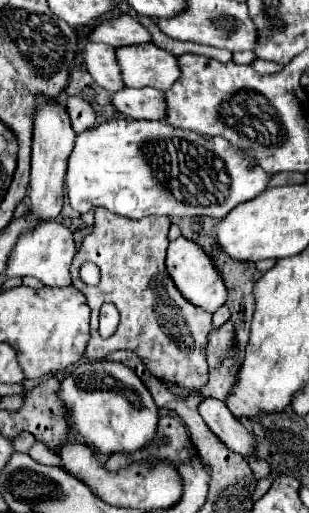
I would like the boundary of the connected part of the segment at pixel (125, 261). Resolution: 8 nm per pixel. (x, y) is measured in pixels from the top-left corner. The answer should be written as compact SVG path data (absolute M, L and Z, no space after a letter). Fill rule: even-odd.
M98 208L96 210L96 222L92 232L84 238L78 254L72 260L70 266L70 274L72 274L72 284L86 296L88 306L92 308L92 338L86 346L86 358L94 360L102 360L106 358L110 352L114 350L134 350L144 364L148 366L148 370L158 376L164 382L176 382L180 386L186 388L202 388L202 384L208 380L208 364L206 364L206 344L208 344L208 332L210 322L212 322L212 314L204 312L202 308L196 308L192 304L188 304L180 292L176 292L176 286L172 284L166 266L164 266L164 256L166 256L166 248L168 248L168 228L170 228L170 218L168 216L146 216L142 220L130 220L130 218L122 218L116 216L112 212L108 212L106 208ZM86 260L92 260L100 266L100 274L102 280L98 286L86 286L80 278L78 278L78 266ZM104 304L114 304L120 312L120 324L114 336L110 338L100 338L98 336L98 312Z

